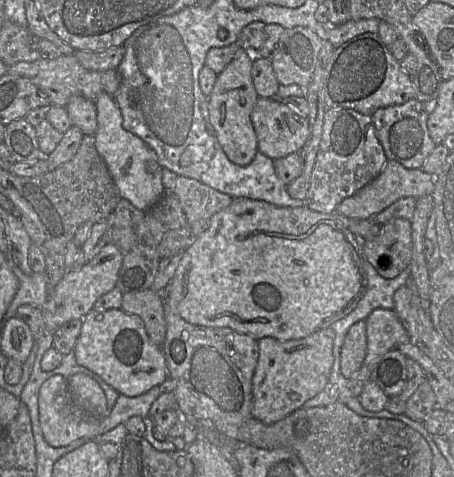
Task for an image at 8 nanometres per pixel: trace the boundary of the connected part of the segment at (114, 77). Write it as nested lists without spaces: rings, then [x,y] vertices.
[[[60,56],[56,59],[40,59],[33,62],[21,61],[9,67],[9,75],[21,76],[33,82],[49,99],[51,105],[66,107],[74,95],[96,101],[102,94],[115,96],[120,86],[120,78],[116,70],[89,71],[75,57]]]

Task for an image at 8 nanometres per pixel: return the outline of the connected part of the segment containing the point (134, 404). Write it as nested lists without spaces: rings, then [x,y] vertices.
[[[157,385],[135,397],[119,394],[113,408],[108,409],[107,416],[101,421],[101,434],[113,429],[119,424],[124,424],[133,416],[139,416],[141,418],[147,417],[153,402],[161,393],[163,392],[161,392],[159,385]]]

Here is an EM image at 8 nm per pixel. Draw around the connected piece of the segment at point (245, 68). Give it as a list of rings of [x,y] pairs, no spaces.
[[[239,49],[227,67],[217,75],[213,90],[207,97],[209,120],[229,161],[239,166],[249,165],[258,152],[257,138],[251,122],[251,113],[259,98],[253,86],[252,53]]]

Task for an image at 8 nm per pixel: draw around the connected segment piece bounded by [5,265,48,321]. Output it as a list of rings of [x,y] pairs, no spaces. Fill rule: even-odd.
[[[15,265],[13,266],[12,270],[18,277],[20,285],[6,311],[5,321],[7,319],[16,317],[17,309],[22,305],[42,308],[42,306],[48,300],[46,272],[32,272],[31,274],[26,275]]]

